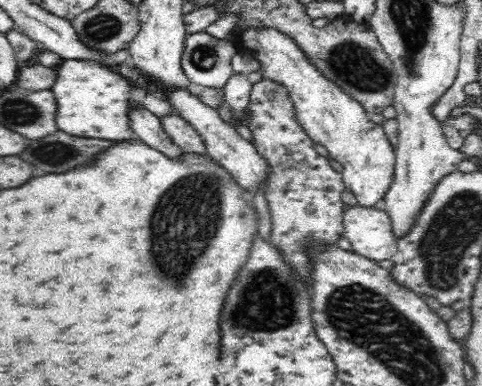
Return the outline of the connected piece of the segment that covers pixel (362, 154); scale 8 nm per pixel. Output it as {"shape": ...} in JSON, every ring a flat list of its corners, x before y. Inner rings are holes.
{"shape":[[236,27,230,40,238,52,252,56,260,63,263,79,271,79,287,89,289,99,293,101,295,121,339,169,343,185,353,192,358,206,374,207,386,195,396,164,392,140,386,136,382,125,373,123,359,101,315,67,296,40,276,28]]}

